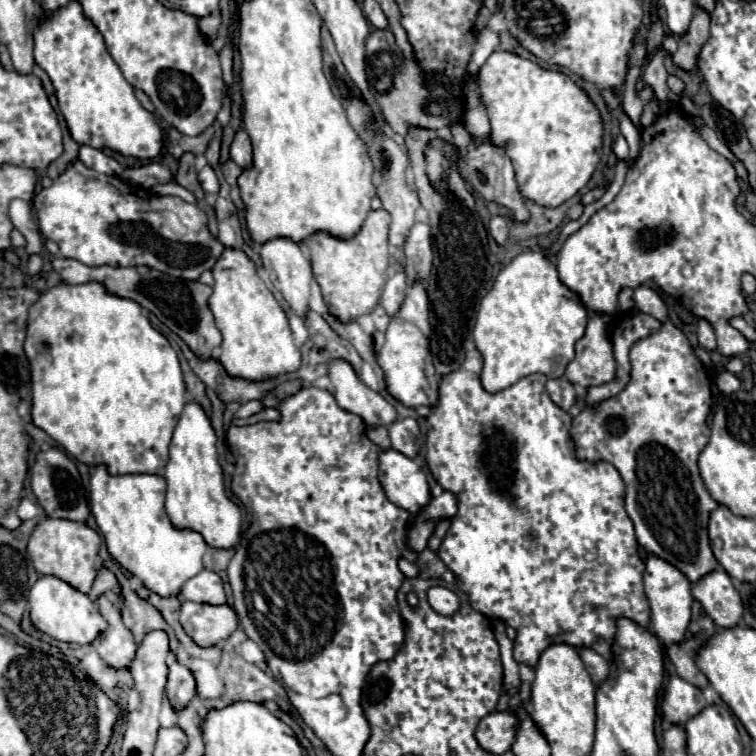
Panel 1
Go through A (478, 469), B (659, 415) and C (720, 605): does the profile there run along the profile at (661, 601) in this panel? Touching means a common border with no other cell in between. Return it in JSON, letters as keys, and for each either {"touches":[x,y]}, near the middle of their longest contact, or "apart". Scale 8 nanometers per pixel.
{"A":{"touches":[645,594]},"B":{"touches":[673,566]},"C":{"touches":[691,592]}}

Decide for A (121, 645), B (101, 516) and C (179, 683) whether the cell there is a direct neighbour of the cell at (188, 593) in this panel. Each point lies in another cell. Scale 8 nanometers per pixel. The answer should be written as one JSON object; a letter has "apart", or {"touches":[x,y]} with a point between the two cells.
{"A":"apart","B":{"touches":[188,580]},"C":"apart"}

